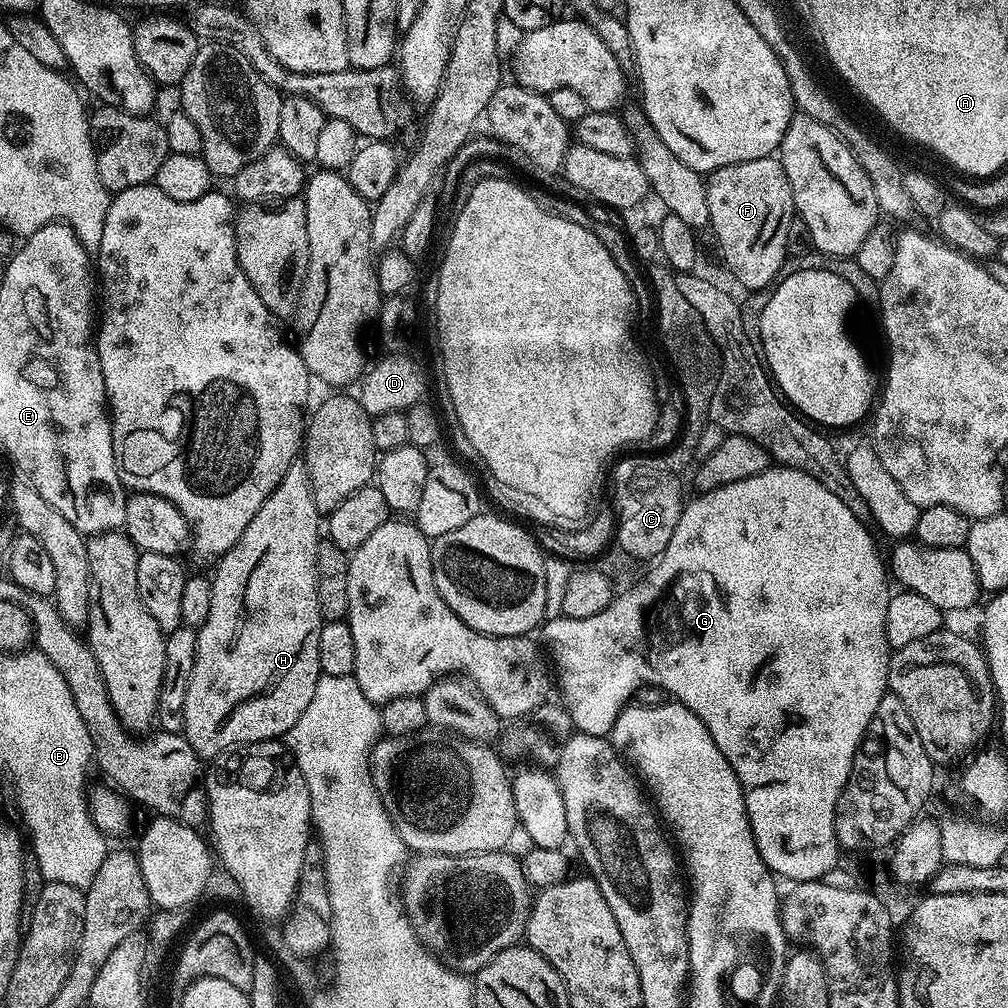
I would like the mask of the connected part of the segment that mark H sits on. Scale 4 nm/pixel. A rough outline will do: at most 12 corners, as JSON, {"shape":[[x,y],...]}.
{"shape":[[290,462],[211,573],[183,736],[280,740],[322,675],[322,514]]}

